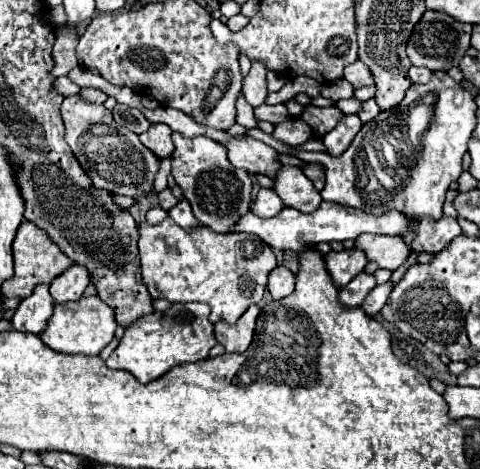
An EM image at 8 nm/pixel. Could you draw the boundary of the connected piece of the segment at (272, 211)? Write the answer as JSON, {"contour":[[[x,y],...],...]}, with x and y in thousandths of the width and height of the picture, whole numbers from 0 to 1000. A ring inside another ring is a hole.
{"contour":[[[542,399],[533,429],[525,437],[525,450],[542,463],[571,463],[592,446],[588,424],[579,420],[579,412],[571,407],[571,399]]]}

